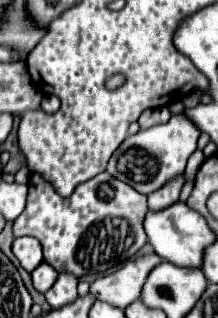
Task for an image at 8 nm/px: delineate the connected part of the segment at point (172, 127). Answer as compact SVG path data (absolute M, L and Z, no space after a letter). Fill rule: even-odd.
M176 114L166 124L158 124L158 126L140 130L134 136L124 138L124 142L110 156L106 170L118 180L132 186L136 192L148 196L160 190L162 186L166 186L170 180L184 174L186 162L190 154L196 150L198 136L200 136L200 130L186 116Z

